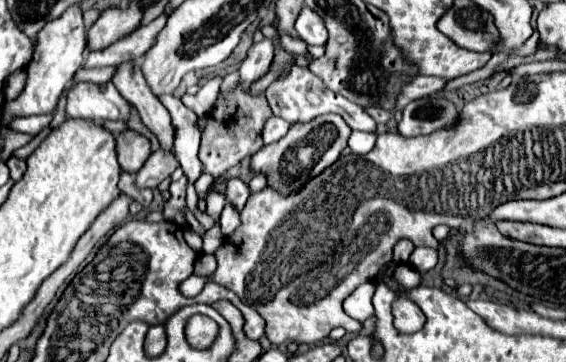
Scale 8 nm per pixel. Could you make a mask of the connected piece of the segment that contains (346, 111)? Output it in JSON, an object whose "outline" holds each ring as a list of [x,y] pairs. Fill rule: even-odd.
{"outline":[[[294,64],[284,78],[278,78],[278,80],[274,80],[274,82],[268,86],[268,90],[266,90],[266,100],[268,100],[270,108],[272,108],[272,114],[288,120],[290,124],[292,124],[292,122],[308,122],[308,120],[312,120],[312,118],[316,118],[316,116],[320,116],[320,114],[334,112],[334,114],[340,114],[352,130],[376,132],[376,122],[374,122],[358,104],[350,102],[350,100],[344,98],[342,94],[332,92],[330,88],[326,88],[326,84],[324,84],[316,74],[312,74],[308,68],[298,66],[298,64]]]}

